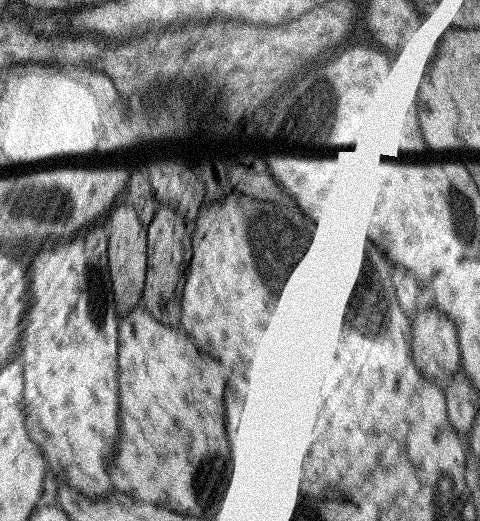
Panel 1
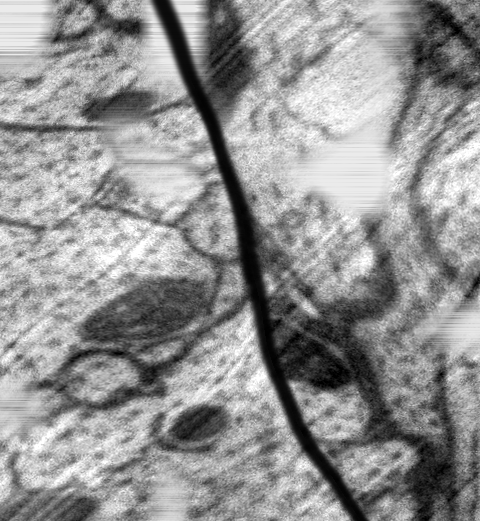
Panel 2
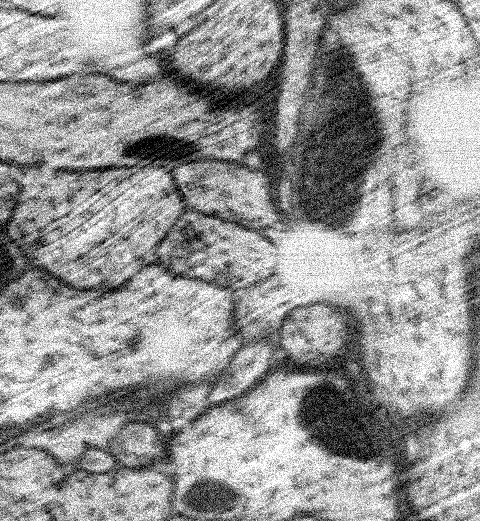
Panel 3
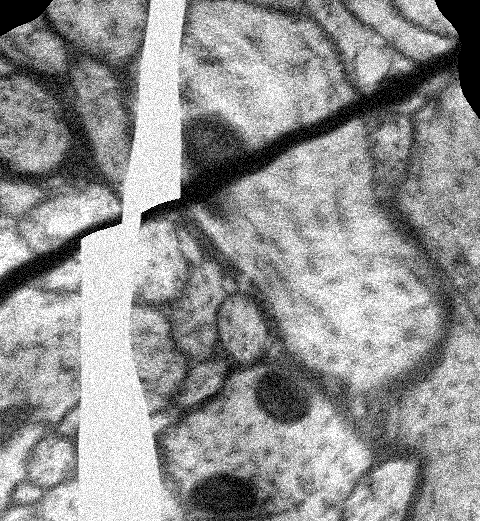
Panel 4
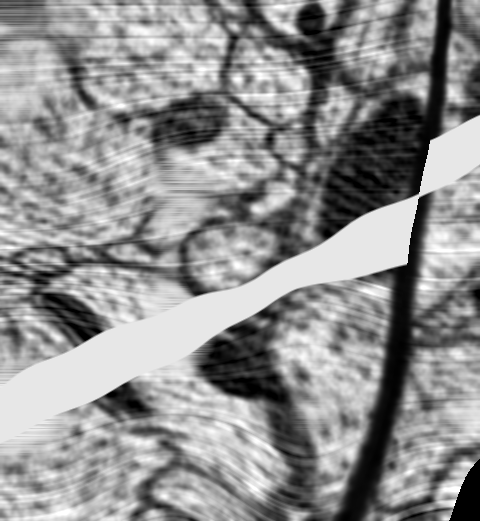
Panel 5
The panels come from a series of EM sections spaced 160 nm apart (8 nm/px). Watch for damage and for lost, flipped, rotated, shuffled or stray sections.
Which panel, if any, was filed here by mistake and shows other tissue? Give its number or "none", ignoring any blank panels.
none

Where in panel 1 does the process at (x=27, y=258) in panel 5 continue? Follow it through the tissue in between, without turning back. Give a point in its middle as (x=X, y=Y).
(x=434, y=346)

